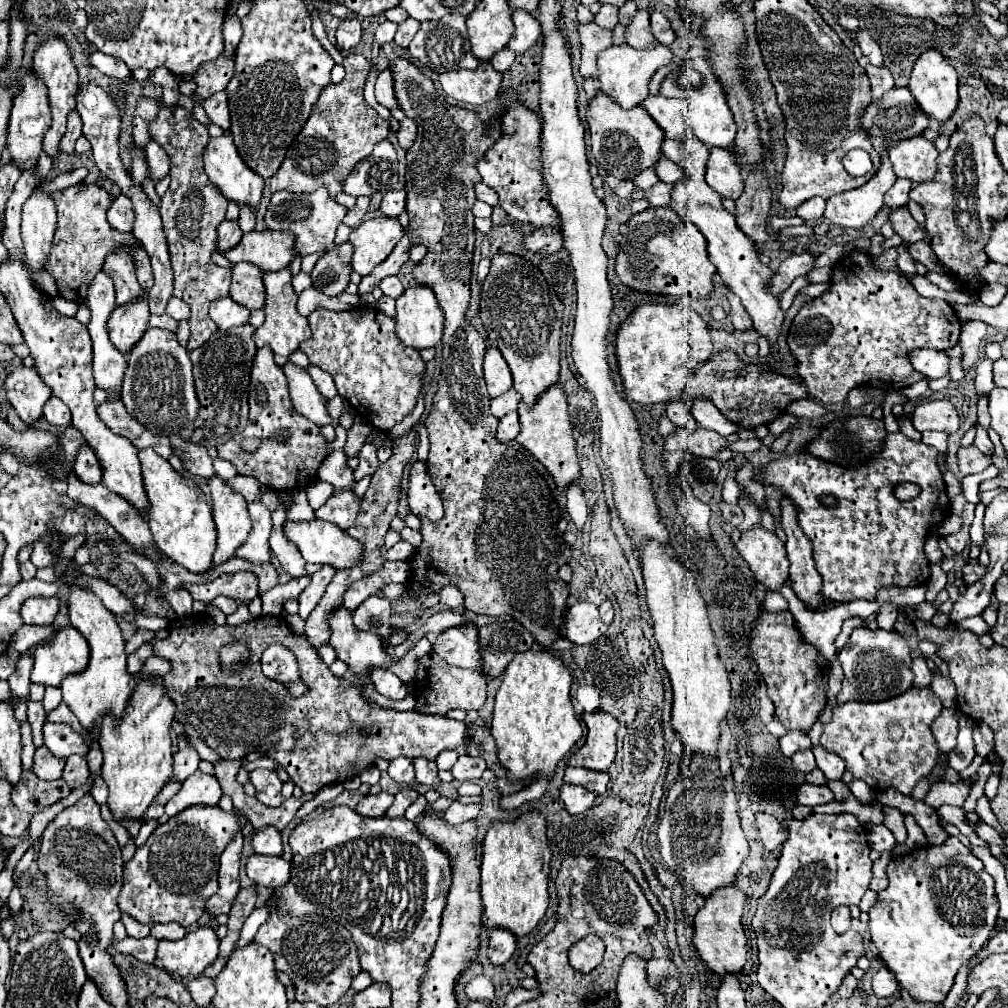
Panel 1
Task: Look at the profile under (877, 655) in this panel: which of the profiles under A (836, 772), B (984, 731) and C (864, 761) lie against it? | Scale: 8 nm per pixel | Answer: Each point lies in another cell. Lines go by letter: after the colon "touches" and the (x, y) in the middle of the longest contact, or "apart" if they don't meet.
A: apart
B: apart
C: touches (875, 701)

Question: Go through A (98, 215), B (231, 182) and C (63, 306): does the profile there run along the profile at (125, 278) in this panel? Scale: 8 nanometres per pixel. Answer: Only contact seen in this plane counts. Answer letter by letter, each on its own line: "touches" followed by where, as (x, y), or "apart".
A: touches (113, 250)
B: apart
C: apart

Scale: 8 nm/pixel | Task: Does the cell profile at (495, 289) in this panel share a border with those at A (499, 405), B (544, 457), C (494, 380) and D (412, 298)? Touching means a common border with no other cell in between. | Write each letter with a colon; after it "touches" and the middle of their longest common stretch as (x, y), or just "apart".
A: touches (517, 392)
B: touches (538, 396)
C: touches (505, 362)
D: apart

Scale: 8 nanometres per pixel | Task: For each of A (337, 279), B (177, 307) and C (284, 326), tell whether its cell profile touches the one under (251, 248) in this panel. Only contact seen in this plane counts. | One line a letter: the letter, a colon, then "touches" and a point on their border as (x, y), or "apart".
A: apart
B: apart
C: touches (276, 270)

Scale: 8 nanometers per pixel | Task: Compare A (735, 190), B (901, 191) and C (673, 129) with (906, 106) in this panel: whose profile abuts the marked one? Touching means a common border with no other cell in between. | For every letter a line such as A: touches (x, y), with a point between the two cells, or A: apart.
A: apart
B: apart
C: apart

